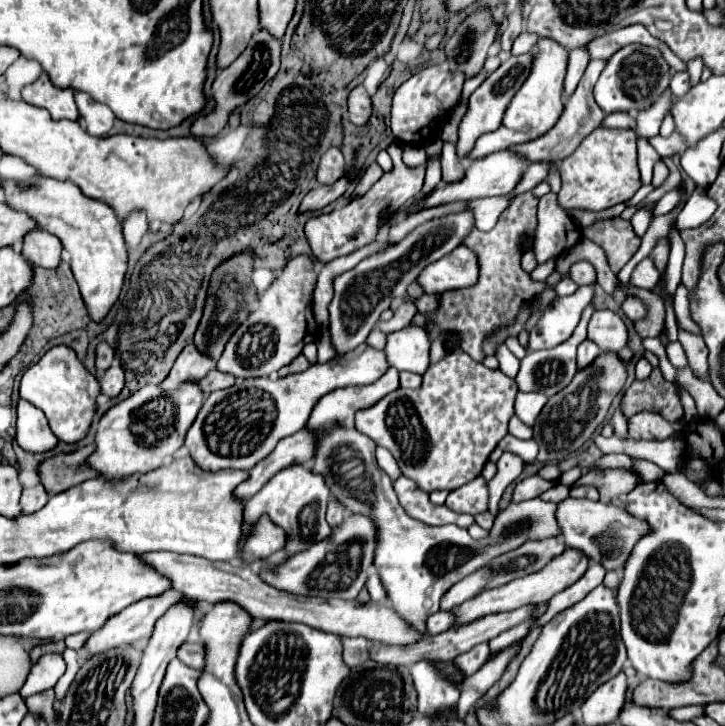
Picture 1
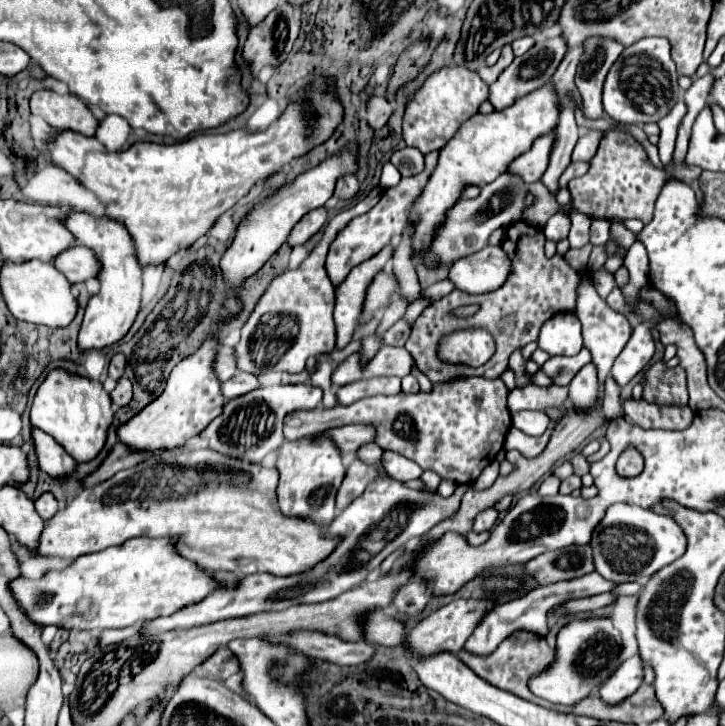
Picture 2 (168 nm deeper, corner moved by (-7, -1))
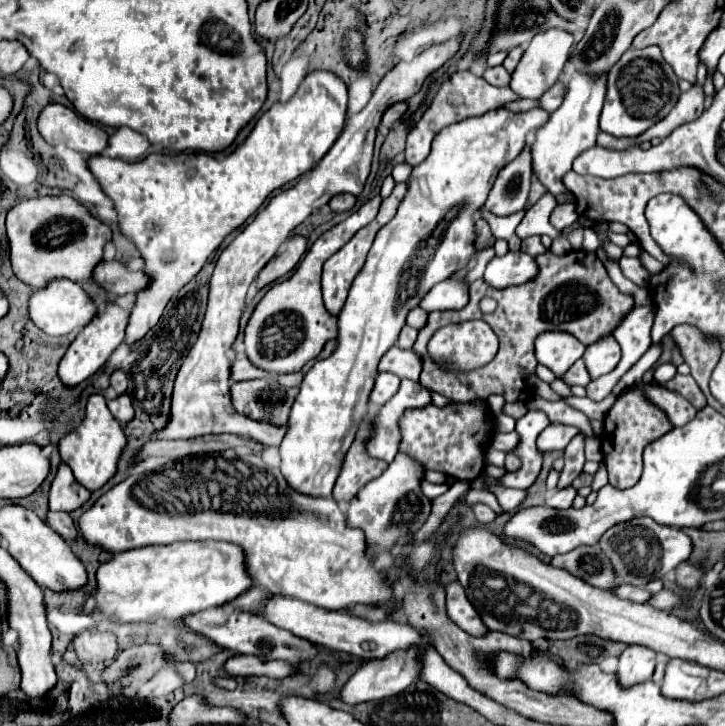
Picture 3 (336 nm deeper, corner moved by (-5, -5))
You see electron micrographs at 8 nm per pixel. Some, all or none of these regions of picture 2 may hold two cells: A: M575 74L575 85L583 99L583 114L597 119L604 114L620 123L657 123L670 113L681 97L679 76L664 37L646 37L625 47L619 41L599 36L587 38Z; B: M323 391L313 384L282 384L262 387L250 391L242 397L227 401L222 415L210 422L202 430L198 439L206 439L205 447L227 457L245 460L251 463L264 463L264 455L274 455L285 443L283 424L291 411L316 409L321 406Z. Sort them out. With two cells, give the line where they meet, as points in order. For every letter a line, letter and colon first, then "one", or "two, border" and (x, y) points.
A: two, border (625, 47), (608, 69), (603, 82), (601, 102), (602, 110), (605, 113)
B: one

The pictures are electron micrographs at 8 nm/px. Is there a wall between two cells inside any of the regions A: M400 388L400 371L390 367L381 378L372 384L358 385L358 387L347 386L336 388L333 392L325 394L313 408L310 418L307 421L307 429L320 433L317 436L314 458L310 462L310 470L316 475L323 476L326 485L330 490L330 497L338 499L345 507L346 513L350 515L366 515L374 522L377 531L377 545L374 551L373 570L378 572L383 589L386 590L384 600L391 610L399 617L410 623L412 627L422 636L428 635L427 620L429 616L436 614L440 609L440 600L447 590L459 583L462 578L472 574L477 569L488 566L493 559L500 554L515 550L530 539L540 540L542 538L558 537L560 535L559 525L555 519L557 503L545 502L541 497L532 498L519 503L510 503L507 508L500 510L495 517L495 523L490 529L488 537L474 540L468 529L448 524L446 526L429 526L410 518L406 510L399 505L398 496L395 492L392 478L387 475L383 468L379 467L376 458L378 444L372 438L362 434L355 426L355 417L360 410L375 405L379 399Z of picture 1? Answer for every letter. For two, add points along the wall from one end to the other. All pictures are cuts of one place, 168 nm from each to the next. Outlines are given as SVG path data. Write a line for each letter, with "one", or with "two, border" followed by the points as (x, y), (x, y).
A: one

